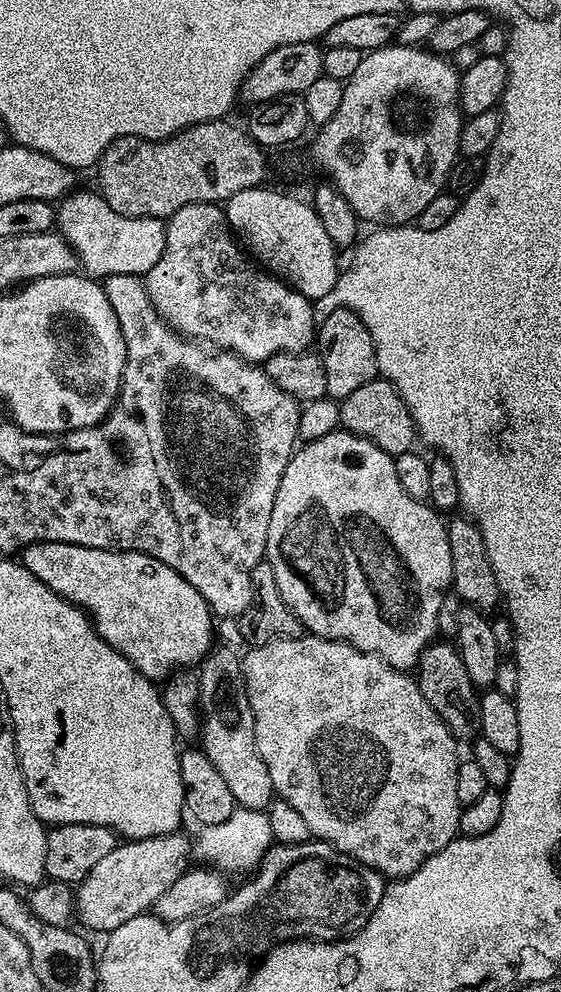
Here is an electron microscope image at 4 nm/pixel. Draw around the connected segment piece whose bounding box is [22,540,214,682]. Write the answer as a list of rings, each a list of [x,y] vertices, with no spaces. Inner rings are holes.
[[[43,540],[25,546],[22,563],[26,570],[30,570],[30,574],[34,574],[34,578],[38,578],[38,582],[50,586],[54,594],[85,612],[99,636],[131,662],[147,680],[163,682],[177,670],[199,665],[213,651],[214,617],[206,598],[202,598],[202,594],[198,594],[198,590],[194,590],[194,586],[190,586],[190,582],[186,582],[186,578],[182,578],[170,565],[158,562],[158,558],[150,554]]]

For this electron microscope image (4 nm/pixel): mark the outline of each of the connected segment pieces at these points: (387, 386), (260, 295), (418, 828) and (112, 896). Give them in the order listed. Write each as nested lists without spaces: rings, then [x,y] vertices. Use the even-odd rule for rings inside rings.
[[[377,378],[366,382],[366,386],[358,386],[354,394],[339,401],[340,428],[345,432],[353,432],[378,446],[390,457],[401,456],[413,451],[417,443],[416,423],[398,390],[389,380]],[[413,443],[413,444],[412,444]]]
[[[187,204],[167,217],[166,250],[162,250],[162,258],[158,258],[143,282],[154,310],[158,310],[174,331],[205,345],[233,352],[246,361],[263,362],[279,352],[303,352],[313,347],[318,331],[313,301],[249,259],[229,228],[220,204]]]
[[[305,634],[302,638],[286,638],[265,644],[257,644],[247,649],[240,661],[244,672],[244,693],[248,695],[250,710],[254,714],[254,742],[266,770],[270,770],[273,793],[279,799],[290,802],[294,810],[310,826],[313,838],[324,840],[333,850],[354,857],[358,862],[370,866],[385,878],[399,878],[414,874],[426,858],[438,854],[451,840],[457,839],[460,831],[460,809],[458,802],[458,766],[462,759],[456,753],[458,741],[452,735],[446,722],[438,716],[434,706],[426,702],[419,683],[412,680],[407,671],[395,668],[369,652],[350,646],[345,640],[327,640],[321,636]]]
[[[177,830],[165,836],[120,842],[75,889],[76,916],[92,932],[113,932],[122,922],[145,915],[189,867],[190,840]]]

